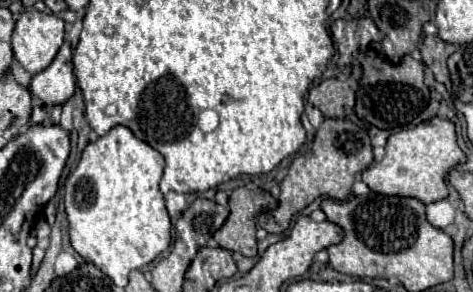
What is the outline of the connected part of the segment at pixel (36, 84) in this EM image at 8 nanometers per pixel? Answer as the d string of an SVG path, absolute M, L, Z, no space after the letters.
M65 41L57 53L57 57L51 61L47 69L33 75L31 79L31 95L41 99L47 107L65 103L73 91L75 91L75 75L73 75L73 61L71 61L73 49L71 43Z

